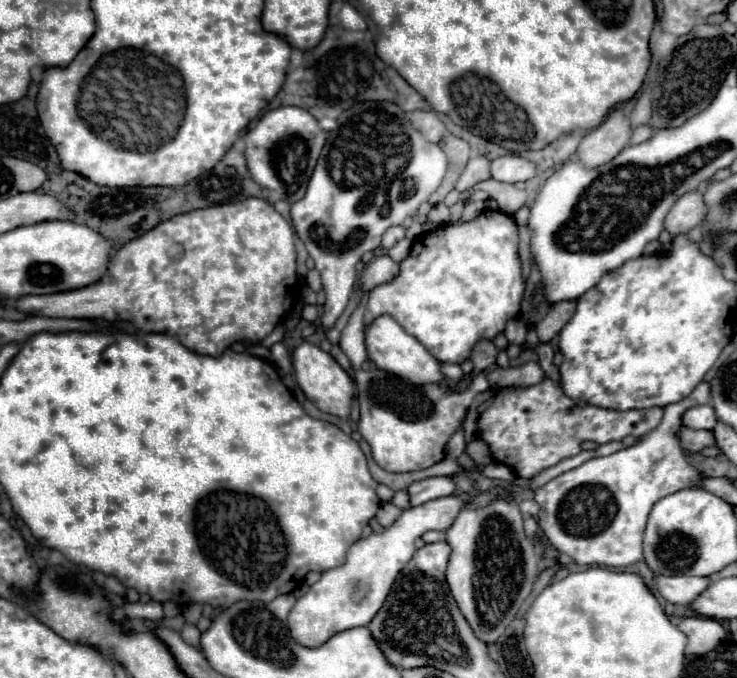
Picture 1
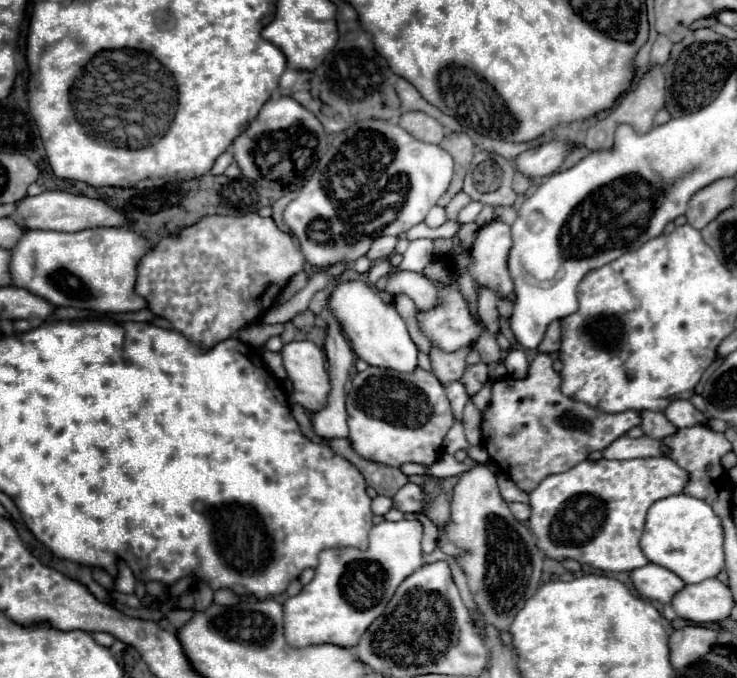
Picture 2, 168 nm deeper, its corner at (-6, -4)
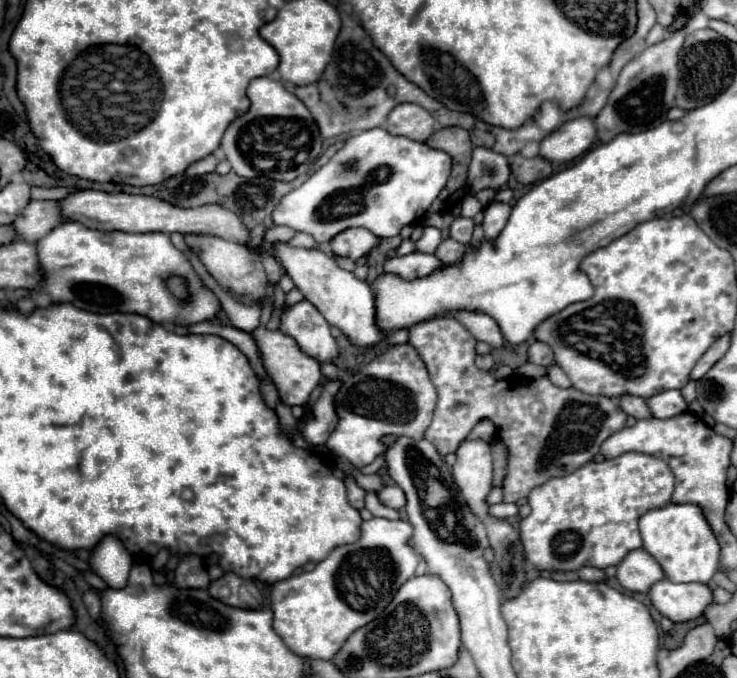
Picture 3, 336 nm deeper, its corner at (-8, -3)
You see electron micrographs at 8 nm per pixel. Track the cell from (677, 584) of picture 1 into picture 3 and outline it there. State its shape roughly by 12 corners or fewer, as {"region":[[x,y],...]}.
{"region":[[640,548],[618,564],[616,578],[630,592],[664,580],[662,566]]}

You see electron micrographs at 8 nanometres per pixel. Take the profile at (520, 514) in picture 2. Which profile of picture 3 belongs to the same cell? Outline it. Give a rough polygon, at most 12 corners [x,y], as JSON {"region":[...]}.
{"region":[[506,502],[492,506],[492,516],[518,516],[518,504]]}

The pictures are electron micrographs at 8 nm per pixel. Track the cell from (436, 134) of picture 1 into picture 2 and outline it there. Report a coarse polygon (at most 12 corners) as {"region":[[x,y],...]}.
{"region":[[420,111],[402,113],[398,125],[424,143],[440,143],[444,127]]}

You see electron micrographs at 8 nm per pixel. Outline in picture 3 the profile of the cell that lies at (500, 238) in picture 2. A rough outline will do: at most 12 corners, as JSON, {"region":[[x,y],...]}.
{"region":[[492,202],[484,208],[484,238],[494,242],[508,222],[510,206]]}

